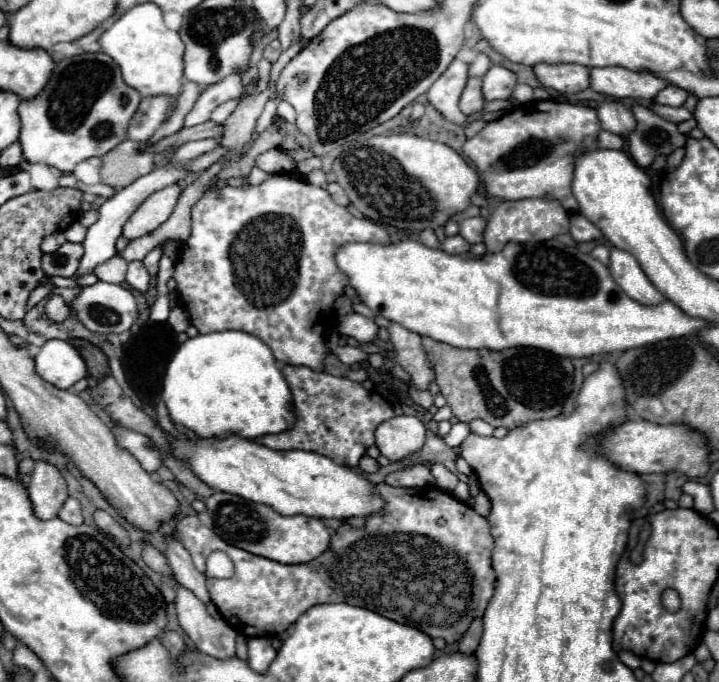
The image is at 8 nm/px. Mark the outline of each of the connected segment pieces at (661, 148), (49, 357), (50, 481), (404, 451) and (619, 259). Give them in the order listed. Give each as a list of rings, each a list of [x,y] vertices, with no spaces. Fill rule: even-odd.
[[[641,103],[631,107],[637,127],[629,133],[629,153],[639,167],[649,167],[657,155],[671,155],[683,147],[687,137],[677,131],[677,125],[661,119],[655,111]]]
[[[61,339],[47,341],[35,355],[37,373],[59,389],[73,387],[79,379],[87,377],[87,365],[81,353]]]
[[[35,461],[27,493],[35,515],[39,519],[53,519],[67,499],[67,483],[55,465],[47,461]]]
[[[411,415],[391,417],[383,421],[375,431],[377,447],[381,455],[391,461],[401,461],[417,453],[425,443],[425,425]]]
[[[617,247],[609,249],[609,271],[615,279],[615,283],[635,301],[643,305],[655,305],[661,303],[665,297],[653,287],[653,283],[647,279],[647,275],[641,271],[637,259]]]

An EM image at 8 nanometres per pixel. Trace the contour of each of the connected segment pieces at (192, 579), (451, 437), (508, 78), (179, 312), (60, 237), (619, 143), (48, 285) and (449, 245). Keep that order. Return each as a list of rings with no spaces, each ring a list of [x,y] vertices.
[[[169,535],[167,537],[167,559],[169,559],[169,565],[173,569],[173,575],[175,579],[187,587],[189,591],[193,591],[203,603],[209,603],[209,593],[207,593],[207,585],[205,585],[205,575],[199,573],[195,567],[193,567],[193,561],[191,561],[191,555],[189,551],[185,551],[183,543],[175,537],[175,535]]]
[[[457,423],[457,425],[451,427],[449,435],[445,437],[445,443],[447,443],[449,447],[459,447],[469,433],[471,433],[471,431],[469,431],[469,425],[467,425],[467,423]]]
[[[493,65],[483,77],[483,97],[485,101],[509,99],[515,85],[517,85],[515,73],[511,73],[501,65]]]
[[[175,307],[175,309],[171,309],[171,315],[169,315],[167,323],[179,333],[179,331],[185,331],[189,327],[189,317],[187,317],[183,307]]]
[[[57,231],[57,233],[53,233],[53,235],[47,235],[47,237],[43,239],[43,243],[41,243],[41,251],[43,251],[43,253],[53,253],[53,251],[57,251],[65,241],[67,241],[67,239],[65,239],[65,233],[63,233],[63,231]]]
[[[599,131],[597,145],[603,147],[603,149],[621,149],[623,147],[623,139],[619,135],[609,133],[609,131]]]
[[[45,281],[43,285],[39,285],[31,295],[29,295],[29,301],[27,301],[27,305],[29,305],[29,309],[33,307],[33,305],[37,305],[41,299],[45,299],[45,297],[49,297],[51,295],[51,291],[55,289],[55,285],[51,283],[51,281]]]
[[[453,235],[453,237],[445,237],[441,249],[451,255],[465,255],[465,253],[469,253],[471,245],[461,235]]]

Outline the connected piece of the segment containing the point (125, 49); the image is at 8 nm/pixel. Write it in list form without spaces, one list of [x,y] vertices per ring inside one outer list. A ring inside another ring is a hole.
[[[141,3],[125,11],[111,23],[99,37],[101,51],[107,53],[117,67],[121,67],[123,79],[129,87],[137,89],[143,97],[149,95],[179,95],[183,79],[183,51],[185,45],[177,31],[167,29],[163,13],[155,3]]]

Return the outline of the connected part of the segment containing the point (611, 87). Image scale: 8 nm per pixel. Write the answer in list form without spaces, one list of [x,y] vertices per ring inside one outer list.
[[[591,67],[589,69],[589,81],[591,89],[603,95],[609,95],[613,99],[635,99],[635,101],[651,101],[665,85],[669,85],[663,79],[657,79],[649,71],[629,71],[625,67]]]

